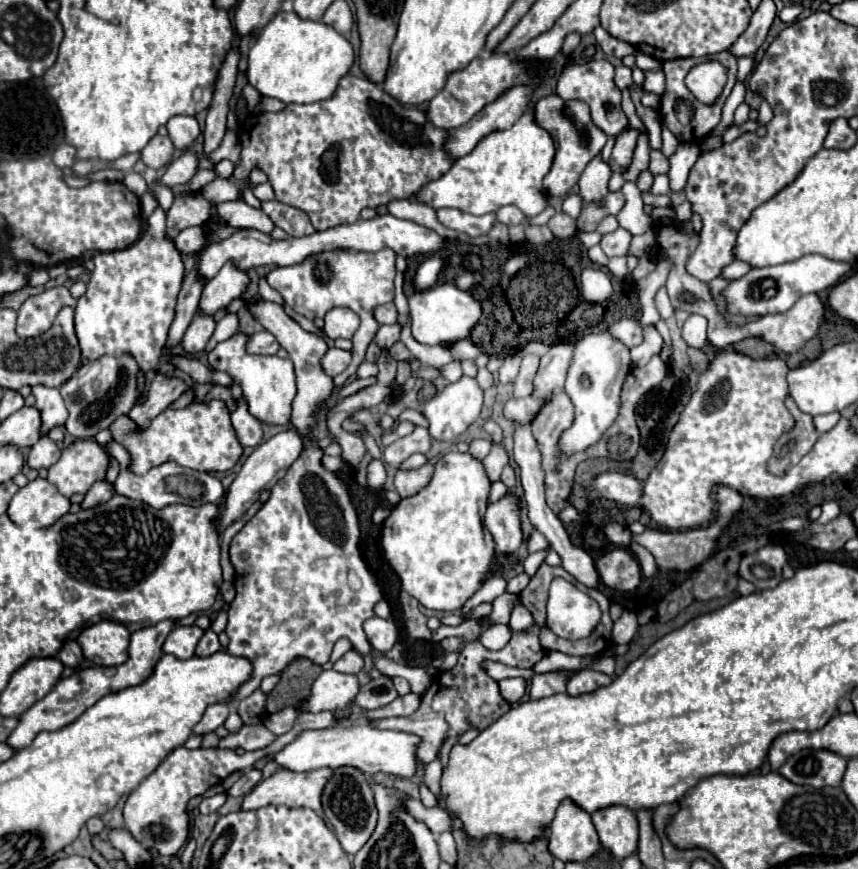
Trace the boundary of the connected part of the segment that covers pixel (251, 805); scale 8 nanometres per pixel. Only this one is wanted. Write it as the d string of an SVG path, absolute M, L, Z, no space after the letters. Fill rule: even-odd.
M330 767L316 769L316 771L304 771L296 773L290 769L278 769L268 779L262 779L246 797L242 803L242 809L258 809L264 805L288 805L288 807L310 807L318 813L322 811L322 793L326 783L332 779L334 771Z

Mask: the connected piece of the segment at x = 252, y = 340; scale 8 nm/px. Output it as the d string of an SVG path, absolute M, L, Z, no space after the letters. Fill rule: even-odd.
M268 331L252 333L252 335L248 335L248 341L246 341L246 351L254 353L254 355L274 355L278 351L278 347L280 347L280 343Z

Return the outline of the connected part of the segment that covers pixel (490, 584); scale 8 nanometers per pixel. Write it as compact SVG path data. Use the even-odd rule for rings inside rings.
M502 575L488 579L488 581L482 585L482 589L478 589L478 591L462 605L462 615L468 615L472 609L476 609L476 607L478 607L480 603L484 603L484 601L490 601L490 603L492 603L492 601L498 599L504 591L506 591L506 581L504 581Z

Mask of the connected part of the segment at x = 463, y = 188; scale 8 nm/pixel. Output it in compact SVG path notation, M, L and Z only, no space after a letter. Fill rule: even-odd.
M528 107L510 129L488 133L468 155L460 157L448 173L424 185L424 189L420 189L416 195L420 203L434 209L456 207L472 215L484 215L498 211L504 205L514 205L524 215L534 217L548 205L542 179L548 173L552 159L554 141L550 133L538 125L534 107Z

